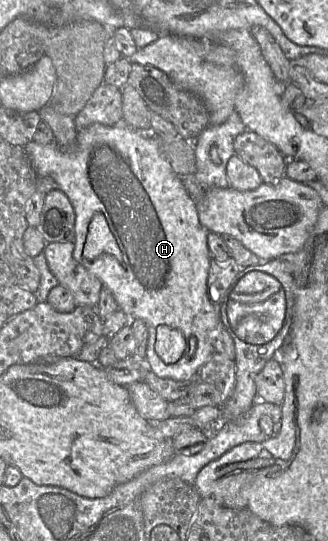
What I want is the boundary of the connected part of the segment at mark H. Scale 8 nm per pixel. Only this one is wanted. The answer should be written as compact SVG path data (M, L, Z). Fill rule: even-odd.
M94 123L77 132L75 147L62 149L56 141L42 145L31 141L24 147L37 176L51 177L58 189L70 199L75 211L74 259L99 278L112 292L119 309L131 320L141 319L147 324L149 338L146 359L148 369L160 378L187 381L198 376L201 368L215 352L214 342L221 323L219 307L209 299L207 280L211 255L207 244L208 231L201 225L196 205L185 189L182 178L172 169L161 152L155 134L141 133L125 123L106 126ZM101 212L122 251L123 261L111 254L101 254L95 260L84 258L83 252L94 214ZM167 325L182 332L187 340L183 357L174 364L166 364L155 350L157 327Z

